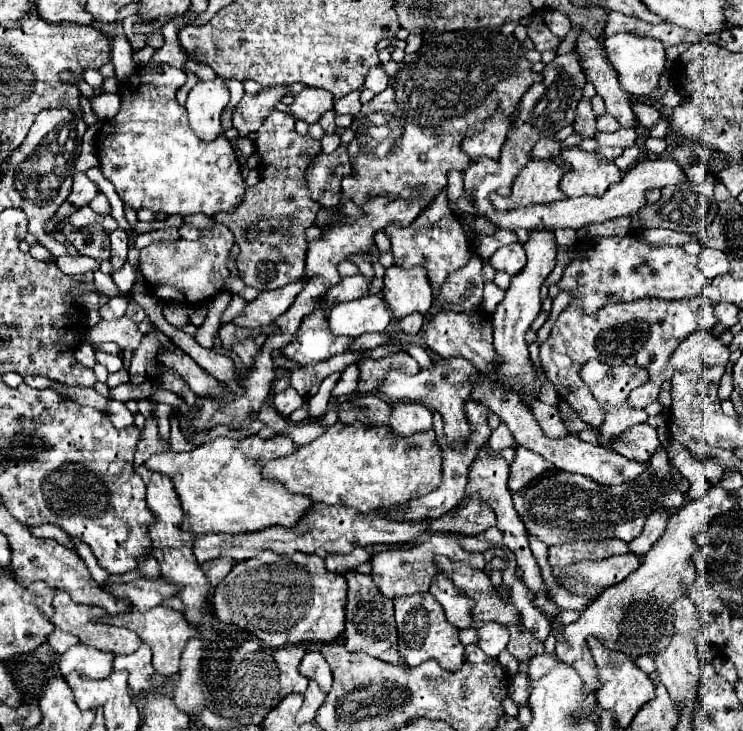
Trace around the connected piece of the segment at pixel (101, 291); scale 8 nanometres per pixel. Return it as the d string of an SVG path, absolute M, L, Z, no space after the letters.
M100 270L94 272L94 285L96 288L96 293L100 296L115 297L115 296L125 296L129 299L128 294L122 293L114 285L111 275L102 273Z

